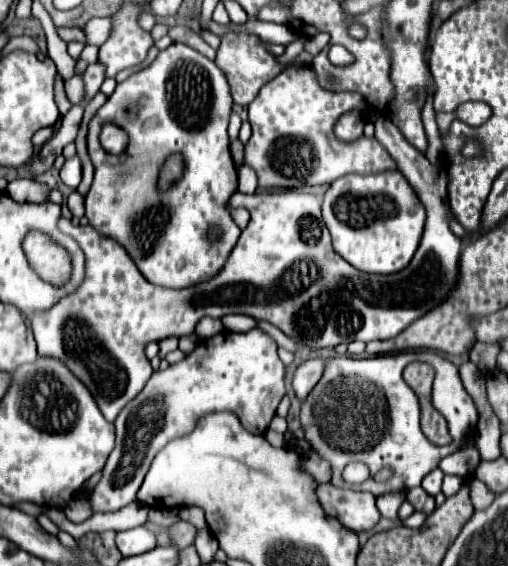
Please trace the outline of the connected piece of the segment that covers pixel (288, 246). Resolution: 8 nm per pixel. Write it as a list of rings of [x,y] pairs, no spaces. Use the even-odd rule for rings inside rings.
[[[378,117],[374,122],[375,138],[386,147],[406,181],[414,187],[418,199],[426,207],[426,225],[412,257],[410,265],[402,273],[392,275],[370,275],[354,269],[346,263],[334,249],[330,241],[330,233],[320,215],[322,199],[312,193],[296,193],[296,191],[280,191],[280,193],[254,193],[240,195],[240,205],[250,211],[250,223],[242,231],[236,247],[232,249],[224,271],[214,279],[192,285],[186,289],[166,289],[148,283],[138,271],[136,263],[130,259],[126,249],[118,245],[112,237],[98,233],[92,225],[74,227],[70,219],[61,217],[58,228],[72,235],[78,245],[86,251],[86,279],[78,287],[78,291],[60,299],[48,311],[34,313],[30,317],[30,325],[34,331],[34,339],[38,343],[38,355],[50,355],[62,359],[70,371],[82,379],[82,383],[94,395],[100,411],[108,421],[114,421],[116,415],[126,407],[146,385],[153,373],[153,368],[146,359],[146,345],[150,341],[162,341],[166,337],[184,337],[192,335],[196,323],[202,317],[224,317],[230,313],[244,313],[258,321],[268,321],[282,329],[294,341],[310,347],[336,347],[340,343],[352,341],[374,341],[374,339],[390,339],[402,333],[414,319],[422,317],[422,313],[436,307],[458,279],[458,259],[462,241],[450,231],[450,205],[448,205],[448,171],[444,167],[434,167],[424,153],[416,151],[398,131],[398,127],[386,117]],[[300,263],[316,269],[316,275],[302,275]]]

